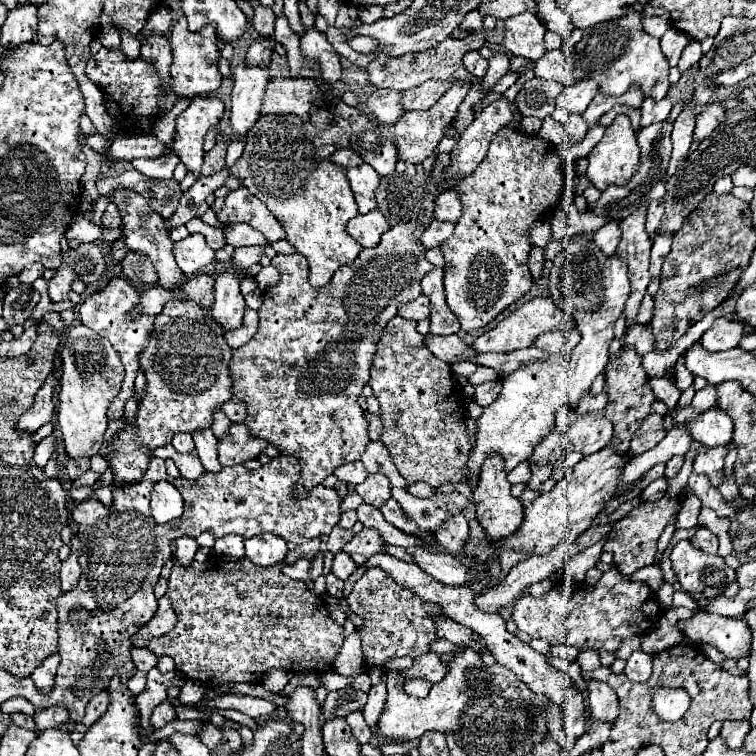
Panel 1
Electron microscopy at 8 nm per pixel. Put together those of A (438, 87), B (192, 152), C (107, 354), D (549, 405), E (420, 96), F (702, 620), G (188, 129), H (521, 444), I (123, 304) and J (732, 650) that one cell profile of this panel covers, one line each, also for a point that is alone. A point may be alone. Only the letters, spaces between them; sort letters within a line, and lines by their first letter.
A E
B G
C
D H
F J
I

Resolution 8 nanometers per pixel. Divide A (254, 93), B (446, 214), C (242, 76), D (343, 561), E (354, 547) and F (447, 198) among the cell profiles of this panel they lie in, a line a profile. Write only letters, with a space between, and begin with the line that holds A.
A C
B F
D
E

